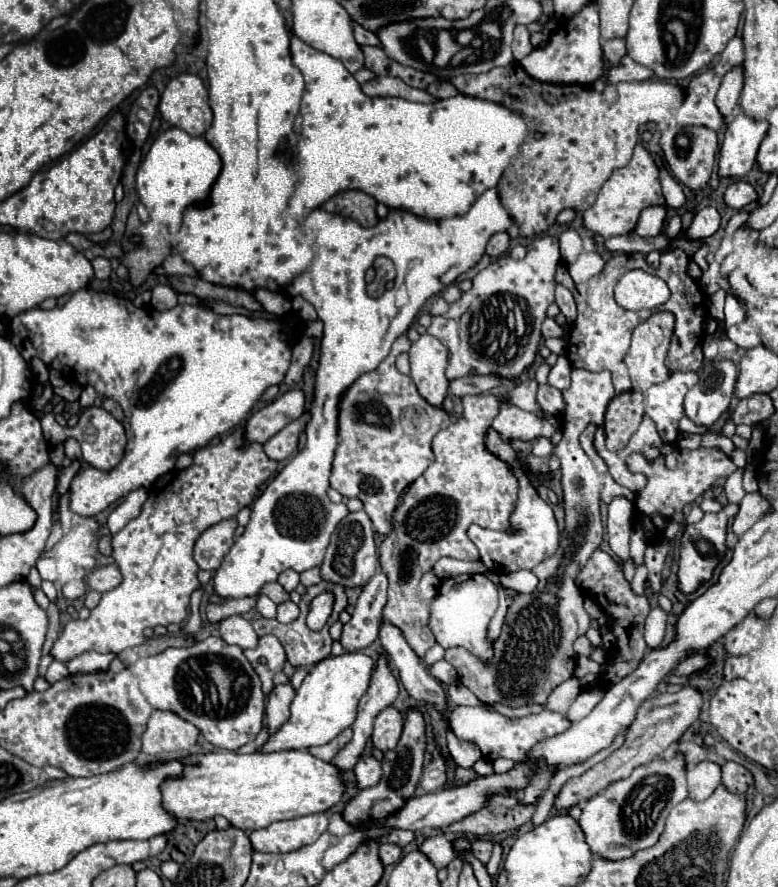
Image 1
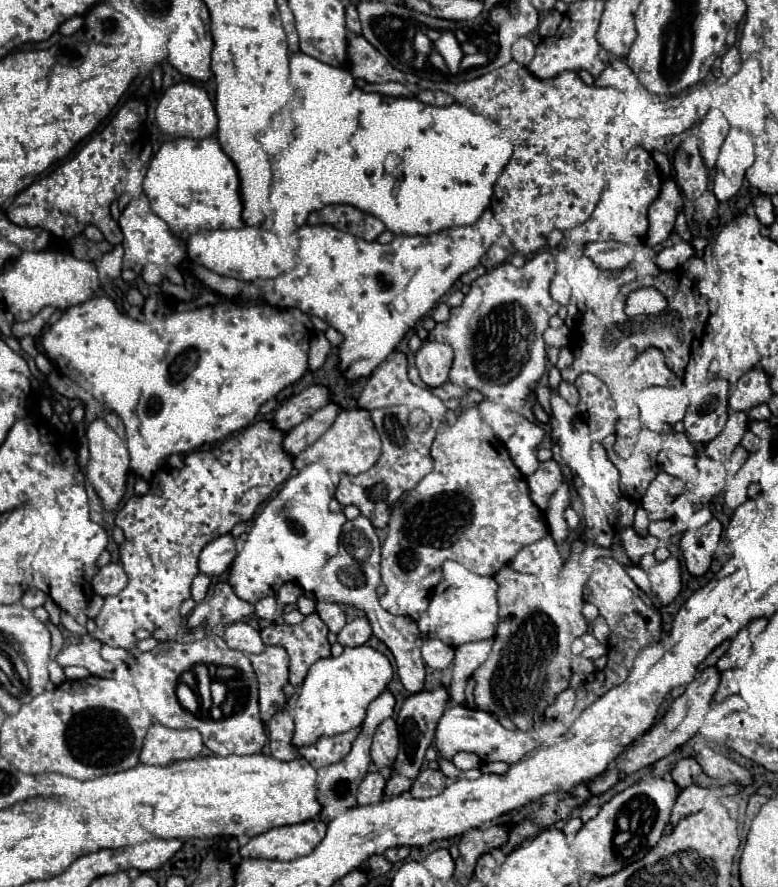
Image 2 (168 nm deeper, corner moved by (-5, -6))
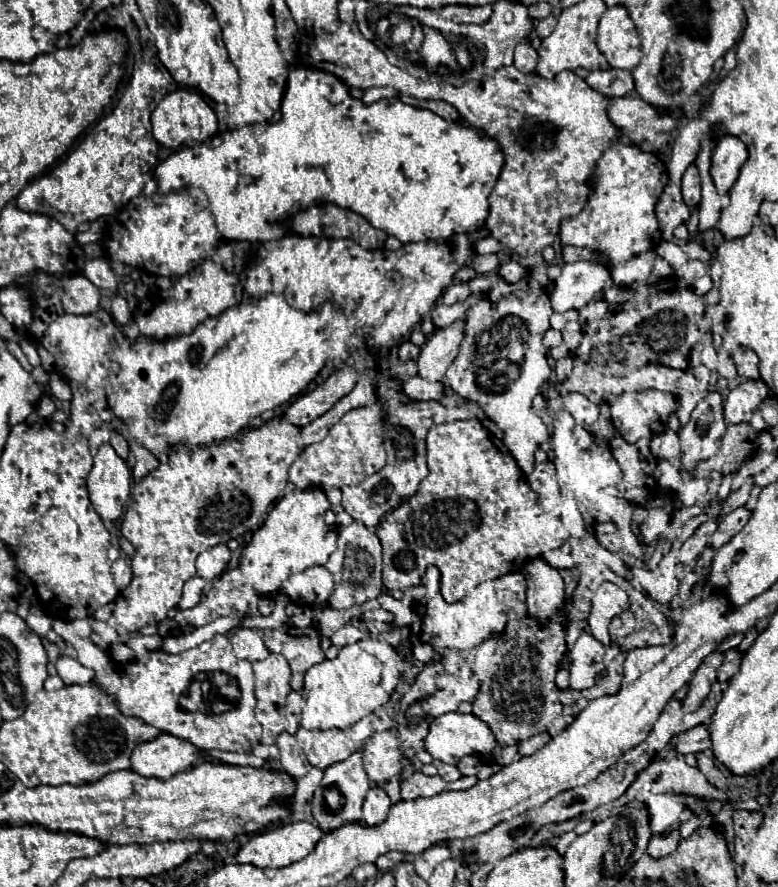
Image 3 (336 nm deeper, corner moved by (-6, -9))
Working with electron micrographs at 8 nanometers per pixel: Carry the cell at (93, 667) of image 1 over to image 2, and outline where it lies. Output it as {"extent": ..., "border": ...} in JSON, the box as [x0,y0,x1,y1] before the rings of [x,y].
{"extent":[101,646,127,662],"border":[[[103,646],[101,648],[101,656],[107,660],[107,662],[117,662],[117,660],[123,660],[127,656],[127,652],[123,648],[111,648],[111,646]]]}

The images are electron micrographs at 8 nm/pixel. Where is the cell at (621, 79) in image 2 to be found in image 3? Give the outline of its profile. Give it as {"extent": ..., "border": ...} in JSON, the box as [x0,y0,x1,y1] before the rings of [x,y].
{"extent":[586,69,634,97],"border":[[[604,69],[604,71],[592,71],[586,77],[586,83],[608,95],[608,97],[624,97],[634,89],[634,83],[628,75],[628,71],[618,71],[618,69]]]}

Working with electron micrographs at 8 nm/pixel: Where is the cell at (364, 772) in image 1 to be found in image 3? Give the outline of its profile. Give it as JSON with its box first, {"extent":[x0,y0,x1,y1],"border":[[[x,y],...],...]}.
{"extent":[360,785,392,825],"border":[[[374,785],[374,787],[368,791],[366,799],[364,799],[360,821],[364,821],[364,825],[376,825],[376,823],[384,821],[390,805],[392,805],[392,801],[390,801],[390,797],[384,793],[384,789]]]}

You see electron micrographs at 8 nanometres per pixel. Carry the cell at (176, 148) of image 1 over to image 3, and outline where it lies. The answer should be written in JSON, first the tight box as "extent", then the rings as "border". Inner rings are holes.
{"extent":[153,69,504,243],"border":[[[294,69],[288,73],[286,81],[286,91],[284,91],[284,117],[278,121],[270,123],[260,123],[250,129],[234,129],[234,131],[224,131],[214,135],[212,139],[206,139],[202,143],[196,143],[192,147],[184,147],[172,155],[168,155],[162,163],[153,169],[153,175],[158,184],[158,193],[178,193],[184,191],[186,187],[194,187],[206,195],[208,207],[214,215],[214,223],[218,229],[218,235],[226,241],[250,241],[250,243],[266,243],[266,241],[276,241],[284,235],[284,227],[290,215],[310,207],[310,205],[320,205],[320,203],[332,203],[342,209],[350,209],[356,215],[364,217],[368,225],[374,229],[394,237],[400,243],[414,243],[422,239],[438,239],[438,237],[448,237],[448,235],[458,235],[458,233],[476,233],[476,229],[482,227],[484,219],[488,217],[488,195],[494,189],[494,183],[500,175],[500,167],[504,165],[504,155],[498,149],[498,145],[486,137],[484,133],[466,127],[460,121],[446,121],[432,111],[426,109],[416,109],[410,105],[404,105],[400,99],[378,99],[370,105],[364,105],[362,101],[356,101],[348,95],[348,87],[336,79],[334,75],[328,75],[318,69]],[[242,165],[254,165],[254,179],[242,171]]]}

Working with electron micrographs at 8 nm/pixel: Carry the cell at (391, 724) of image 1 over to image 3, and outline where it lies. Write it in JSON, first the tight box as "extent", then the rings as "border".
{"extent":[362,729,400,785],"border":[[[386,729],[374,733],[362,747],[364,771],[368,779],[376,785],[384,785],[390,777],[394,777],[400,771],[400,751],[396,743],[396,731]]]}

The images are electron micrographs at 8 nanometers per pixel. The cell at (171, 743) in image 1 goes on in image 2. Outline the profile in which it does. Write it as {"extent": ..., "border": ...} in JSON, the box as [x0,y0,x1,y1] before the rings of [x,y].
{"extent":[139,724,203,766],"border":[[[153,724],[147,730],[139,760],[151,766],[169,766],[177,760],[189,760],[199,756],[203,740],[197,730],[171,730],[161,724]]]}

